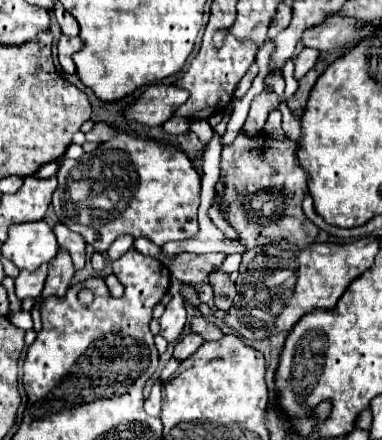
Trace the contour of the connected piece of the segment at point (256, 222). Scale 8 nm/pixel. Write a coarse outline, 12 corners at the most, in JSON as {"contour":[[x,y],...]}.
{"contour":[[298,142],[222,148],[218,208],[246,250],[320,228],[302,210]]}

